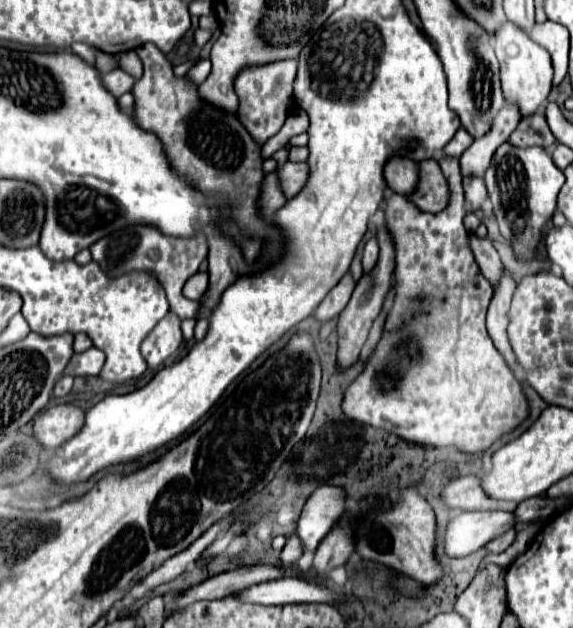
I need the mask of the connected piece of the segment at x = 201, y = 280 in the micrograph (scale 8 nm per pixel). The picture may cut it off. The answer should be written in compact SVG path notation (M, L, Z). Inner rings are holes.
M197 272L183 286L183 296L191 298L191 300L199 300L203 296L203 292L207 290L207 282L209 282L209 274L207 272Z

